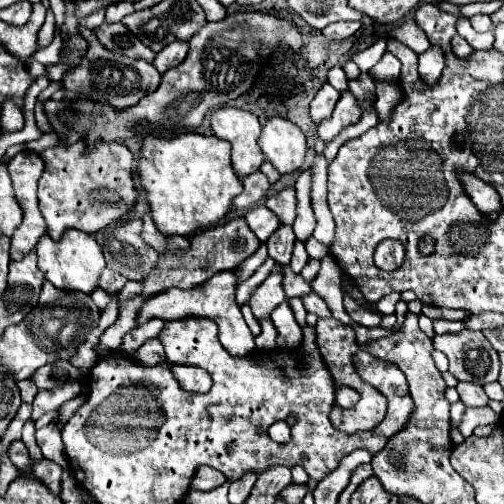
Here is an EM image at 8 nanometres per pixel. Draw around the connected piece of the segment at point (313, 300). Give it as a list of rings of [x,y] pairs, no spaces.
[[[317,293],[305,295],[305,297],[303,297],[303,303],[305,303],[305,309],[307,309],[309,313],[315,313],[317,317],[325,317],[325,319],[331,317],[331,311],[329,311],[327,303],[325,303]]]

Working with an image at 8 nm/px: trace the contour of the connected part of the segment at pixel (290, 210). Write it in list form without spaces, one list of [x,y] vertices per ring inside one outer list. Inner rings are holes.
[[[287,187],[271,197],[267,197],[265,205],[275,213],[279,215],[281,223],[293,223],[295,219],[295,205],[297,205],[297,197],[295,197],[295,187]]]

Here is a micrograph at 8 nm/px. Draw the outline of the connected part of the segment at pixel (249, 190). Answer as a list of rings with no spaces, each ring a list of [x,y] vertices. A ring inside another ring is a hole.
[[[261,171],[245,175],[241,181],[243,181],[243,193],[233,199],[233,205],[239,209],[249,209],[249,207],[257,205],[267,195],[267,191],[271,187],[267,177]]]

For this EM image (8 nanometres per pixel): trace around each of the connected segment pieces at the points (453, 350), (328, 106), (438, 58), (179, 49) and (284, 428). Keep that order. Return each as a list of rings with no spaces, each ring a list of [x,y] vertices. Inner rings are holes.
[[[481,331],[435,335],[433,347],[449,359],[449,373],[457,381],[485,385],[499,377],[499,355]]]
[[[323,83],[315,99],[311,101],[311,119],[315,123],[321,123],[323,119],[327,119],[333,113],[333,107],[337,101],[339,101],[339,93],[329,83]]]
[[[431,45],[425,53],[418,56],[418,71],[421,79],[427,79],[427,83],[435,83],[439,79],[439,73],[443,71],[443,51],[437,45]]]
[[[173,41],[157,53],[153,65],[159,73],[165,73],[167,69],[177,67],[185,57],[187,57],[187,41]]]
[[[277,421],[277,423],[273,423],[269,427],[269,435],[277,443],[287,443],[291,439],[291,429],[289,429],[289,425],[285,421]]]

